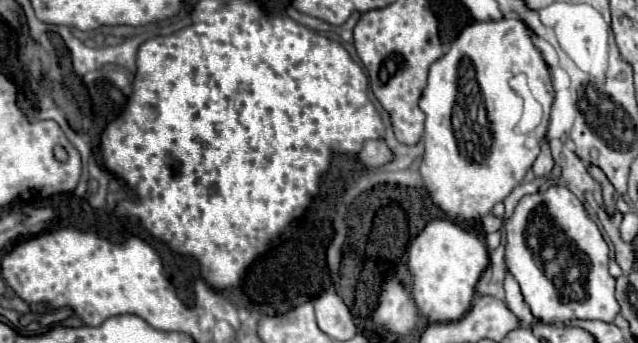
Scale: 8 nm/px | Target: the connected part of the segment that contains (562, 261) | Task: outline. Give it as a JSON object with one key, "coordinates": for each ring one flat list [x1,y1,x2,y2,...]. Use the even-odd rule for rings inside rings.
{"coordinates":[[552,185,548,187,546,191,538,191,534,195,524,195,520,199,520,203,516,205,512,217,506,221,504,225,504,231,506,231,506,251,504,251,504,263,506,263,506,269,510,269,512,277,518,281,520,285,520,291,522,291,522,297,524,297,524,303,530,307,530,313,538,319,538,321,544,321,544,323,550,323,550,325,564,325,564,323,570,323,574,319,600,319,600,321,606,321,606,323,612,323,614,317,618,315,620,311,620,305,614,297,614,277,610,277,608,273,608,263,610,263,610,249,598,229,598,225,588,217,582,201,570,191,566,189,564,185]]}

